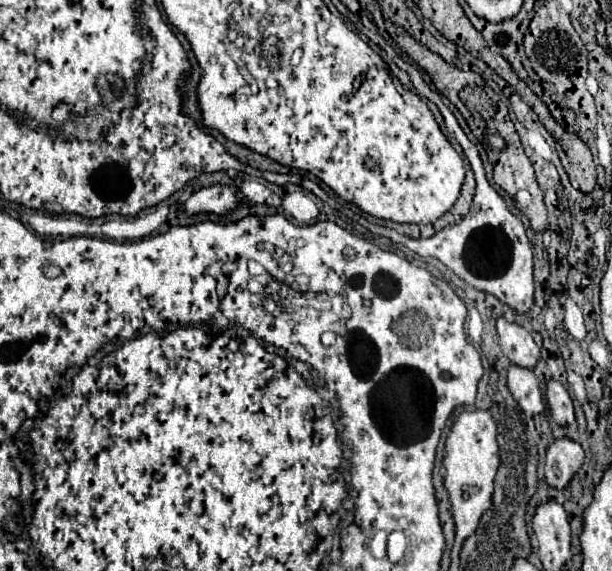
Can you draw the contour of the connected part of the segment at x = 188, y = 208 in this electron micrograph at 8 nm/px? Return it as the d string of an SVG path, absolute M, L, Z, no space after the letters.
M207 186L197 192L193 192L187 202L185 202L185 212L187 214L197 214L197 212L215 212L215 214L227 214L239 204L237 196L229 186Z

